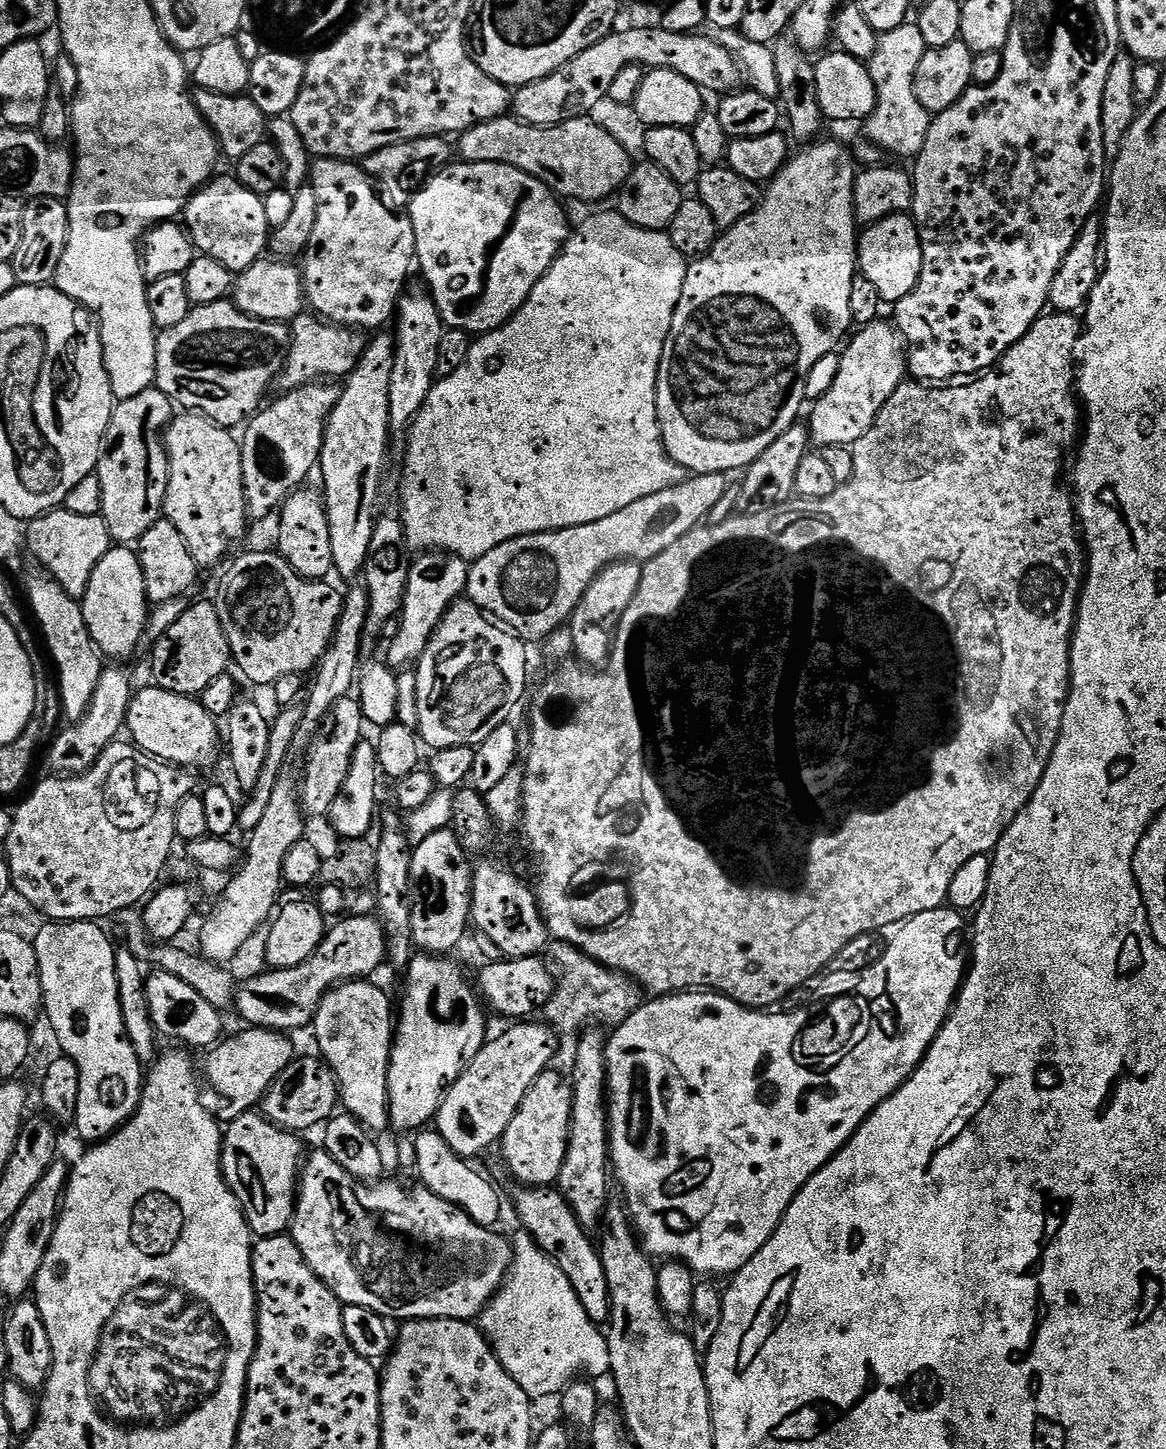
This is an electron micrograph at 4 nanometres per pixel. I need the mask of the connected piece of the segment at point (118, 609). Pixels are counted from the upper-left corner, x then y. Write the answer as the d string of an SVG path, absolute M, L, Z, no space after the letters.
M113 546L94 566L90 586L82 597L84 621L92 641L105 657L128 656L140 639L145 639L150 601L139 555L131 547Z

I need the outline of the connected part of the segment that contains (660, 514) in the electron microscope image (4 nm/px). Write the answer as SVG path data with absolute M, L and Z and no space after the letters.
M722 472L696 474L685 478L681 484L675 484L673 488L658 490L658 494L638 498L638 502L626 506L626 510L618 510L618 514L610 514L610 518L602 518L598 522L573 528L563 528L557 532L539 532L514 538L510 542L502 542L502 546L494 546L494 550L481 556L469 567L467 599L473 600L501 625L507 626L521 637L547 638L571 617L572 611L576 609L588 587L604 568L609 568L611 564L620 560L647 562L662 554L666 546L674 546L678 538L701 527L707 521L710 510L722 500L722 494L726 493L729 483L729 477Z

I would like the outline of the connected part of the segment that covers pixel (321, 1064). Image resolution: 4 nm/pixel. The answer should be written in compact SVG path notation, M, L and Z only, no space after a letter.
M316 1054L300 1059L293 1059L292 1064L286 1066L286 1070L282 1070L282 1074L278 1074L275 1082L268 1087L262 1101L262 1115L287 1132L305 1134L311 1128L319 1129L337 1115L341 1096L339 1082L328 1063Z

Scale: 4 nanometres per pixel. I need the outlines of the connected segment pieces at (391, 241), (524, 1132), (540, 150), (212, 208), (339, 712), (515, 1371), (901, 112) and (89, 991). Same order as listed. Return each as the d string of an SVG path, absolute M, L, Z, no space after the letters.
M320 158L317 159L310 168L310 191L313 192L317 198L317 221L314 225L314 232L310 235L306 255L302 260L302 262L304 262L304 264L302 263L302 275L304 277L306 300L315 315L325 320L330 320L334 324L343 324L357 330L369 330L368 328L374 328L373 330L383 329L385 327L383 324L386 323L388 319L389 323L389 321L397 315L400 297L404 295L406 285L409 283L409 281L407 282L408 271L414 268L414 261L416 260L416 239L414 238L412 221L404 214L395 216L395 214L380 201L380 196L376 193L375 187L377 188L377 185L374 183L372 177L356 162Z
M546 1070L522 1098L510 1126L502 1137L504 1160L512 1176L524 1186L542 1188L557 1183L566 1158L568 1135L571 1133L572 1086L553 1070Z
M505 114L459 133L458 156L470 164L494 162L514 166L538 178L564 198L608 200L612 196L613 199L631 178L634 159L614 133L607 132L592 119L596 118L579 116L577 120L539 128L525 124L515 115Z
M235 175L219 176L209 180L192 195L188 207L182 213L182 220L196 243L197 253L214 258L233 274L239 274L254 266L254 262L261 259L269 247L270 229L266 222L266 206L264 197L242 186Z
M342 698L336 703L335 708L332 711L332 718L336 720L336 726L332 736L328 739L321 737L317 739L315 743L311 745L308 754L310 758L308 760L308 773L302 776L302 785L300 788L300 800L303 809L309 814L320 814L320 816L327 815L329 807L333 804L334 798L338 796L342 786L345 784L345 778L348 777L349 766L352 761L352 755L356 750L357 744L360 742L358 732L356 730L358 725L363 725L363 712L359 703L355 700L348 700L352 698Z
M520 1230L517 1233L512 1238L513 1261L509 1276L480 1315L481 1331L488 1336L496 1357L532 1400L559 1395L572 1380L583 1373L582 1370L586 1370L585 1375L590 1378L607 1377L611 1373L607 1335L589 1319L561 1268L541 1251L528 1232Z
M906 22L902 27L883 33L868 61L869 72L877 90L875 110L866 121L867 137L883 151L914 158L919 155L932 125L931 113L926 111L914 94L913 80L919 62L927 52L927 44L917 23Z
M66 920L44 922L40 933L34 936L38 974L44 995L43 1015L48 1015L48 1024L56 1035L56 1044L65 1057L77 1064L80 1071L78 1100L74 1127L87 1142L99 1142L127 1124L140 1104L140 1093L146 1079L141 1060L127 1036L123 1022L122 1006L118 998L118 978L116 977L117 945L103 932L99 923L90 920Z

